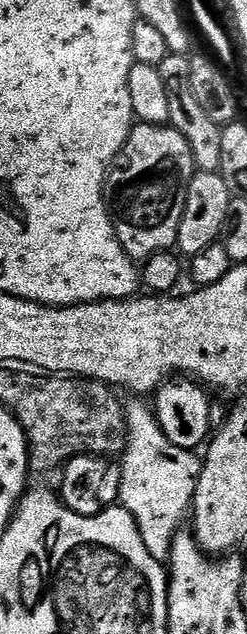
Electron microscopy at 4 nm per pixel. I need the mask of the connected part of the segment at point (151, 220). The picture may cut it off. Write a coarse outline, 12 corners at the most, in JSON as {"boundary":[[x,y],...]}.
{"boundary":[[142,123],[103,180],[136,262],[175,245],[192,169],[176,129]]}

